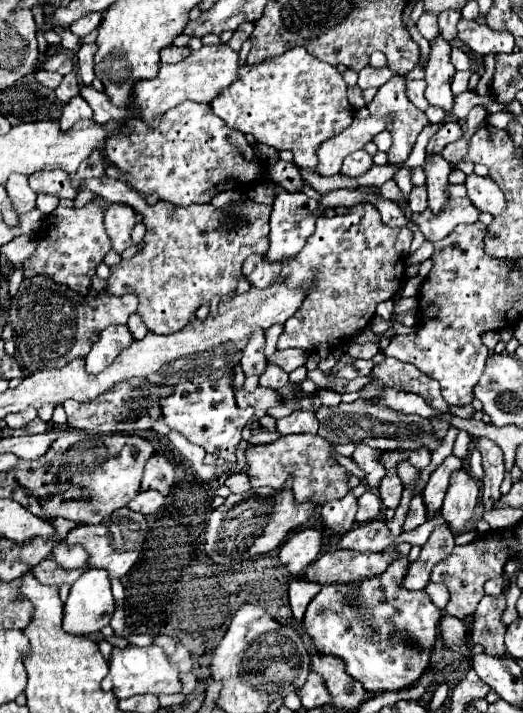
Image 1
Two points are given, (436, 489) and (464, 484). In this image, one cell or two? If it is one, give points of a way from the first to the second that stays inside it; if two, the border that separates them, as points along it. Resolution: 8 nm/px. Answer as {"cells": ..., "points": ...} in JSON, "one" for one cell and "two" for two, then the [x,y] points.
{"cells":"two","points":[[440,514],[443,500],[450,484],[451,474],[465,466]]}

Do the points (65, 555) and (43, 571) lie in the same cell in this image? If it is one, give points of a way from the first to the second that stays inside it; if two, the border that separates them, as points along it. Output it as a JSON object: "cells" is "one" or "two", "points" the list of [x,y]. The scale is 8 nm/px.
{"cells":"two","points":[[51,556],[54,557],[54,559],[64,569],[86,569]]}

